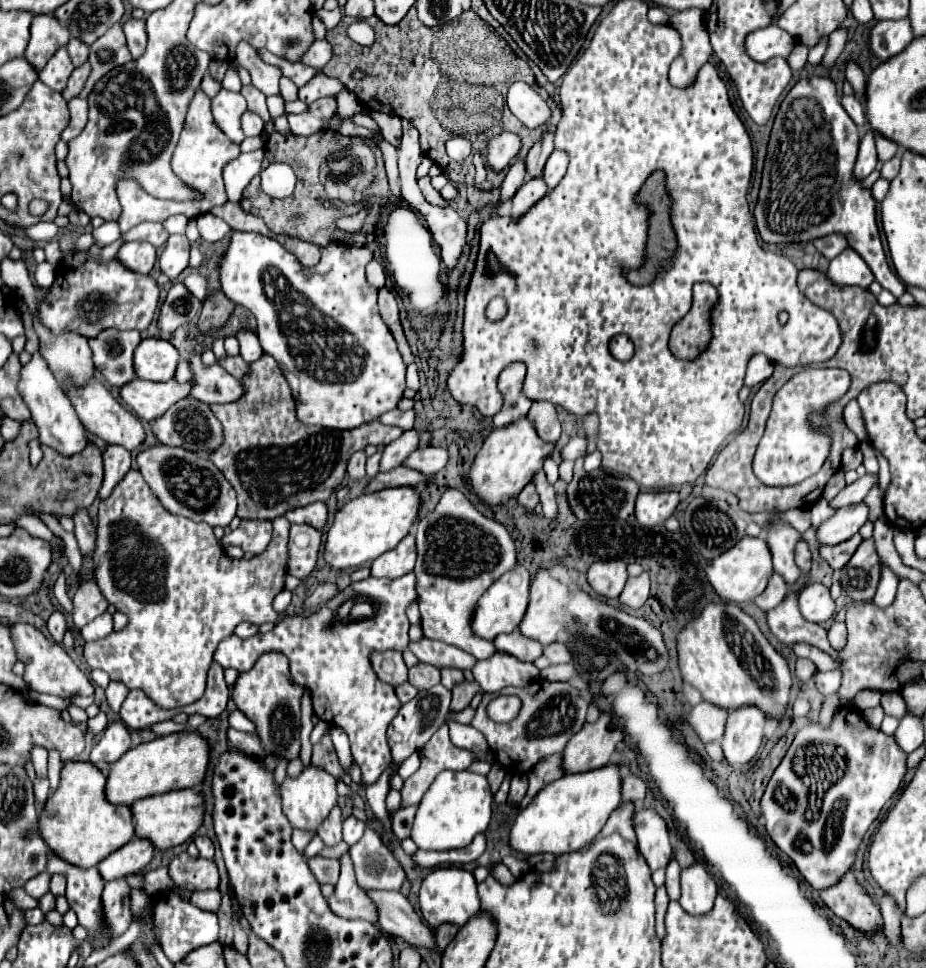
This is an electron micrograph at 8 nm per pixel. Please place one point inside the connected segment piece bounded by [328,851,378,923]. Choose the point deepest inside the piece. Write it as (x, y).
(349, 901)

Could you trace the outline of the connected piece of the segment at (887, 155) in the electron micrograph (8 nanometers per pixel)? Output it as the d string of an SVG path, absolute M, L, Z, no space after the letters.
M876 135L876 149L878 149L878 159L882 163L886 163L886 161L890 161L896 155L898 145L888 141L888 139L884 139L884 137L880 137L880 135Z

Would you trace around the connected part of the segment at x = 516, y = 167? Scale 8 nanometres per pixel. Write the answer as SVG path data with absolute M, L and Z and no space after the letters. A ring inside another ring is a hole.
M514 161L510 171L506 173L506 179L500 187L500 203L510 201L510 197L514 197L514 193L522 187L526 179L526 169L524 169L524 161Z

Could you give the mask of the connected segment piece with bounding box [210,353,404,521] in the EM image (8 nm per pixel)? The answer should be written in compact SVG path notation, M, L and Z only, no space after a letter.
M268 353L252 363L252 375L242 379L242 383L246 385L244 401L234 405L212 405L214 415L224 427L224 443L210 453L212 463L226 475L238 495L240 519L272 521L298 505L326 501L344 479L350 449L354 453L366 445L388 445L404 433L400 427L382 425L380 421L346 431L302 425L298 417L294 417L290 385Z

